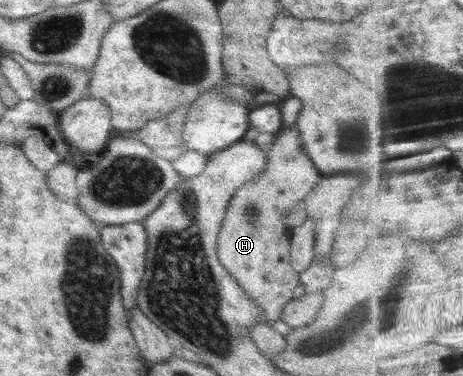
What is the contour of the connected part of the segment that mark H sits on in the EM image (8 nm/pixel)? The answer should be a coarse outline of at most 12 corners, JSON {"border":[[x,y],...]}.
{"border":[[296,124],[234,194],[218,260],[268,321],[299,274],[294,222],[322,175]]}

